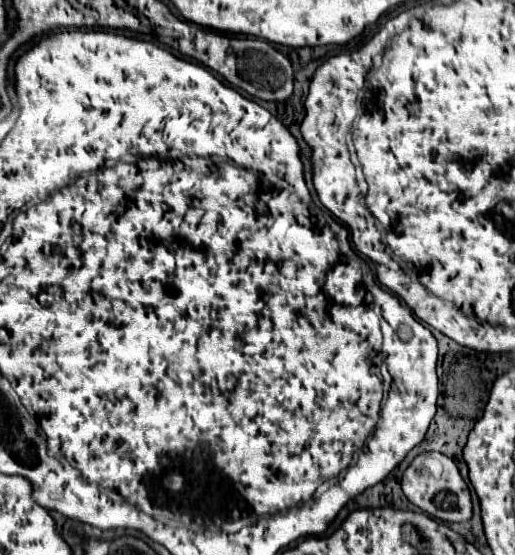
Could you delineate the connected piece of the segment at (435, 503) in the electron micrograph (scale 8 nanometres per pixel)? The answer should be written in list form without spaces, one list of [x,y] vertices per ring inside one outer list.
[[[439,452],[419,454],[403,472],[401,490],[411,504],[421,508],[425,514],[443,522],[465,522],[471,518],[471,494],[463,482],[459,468],[451,458]]]

